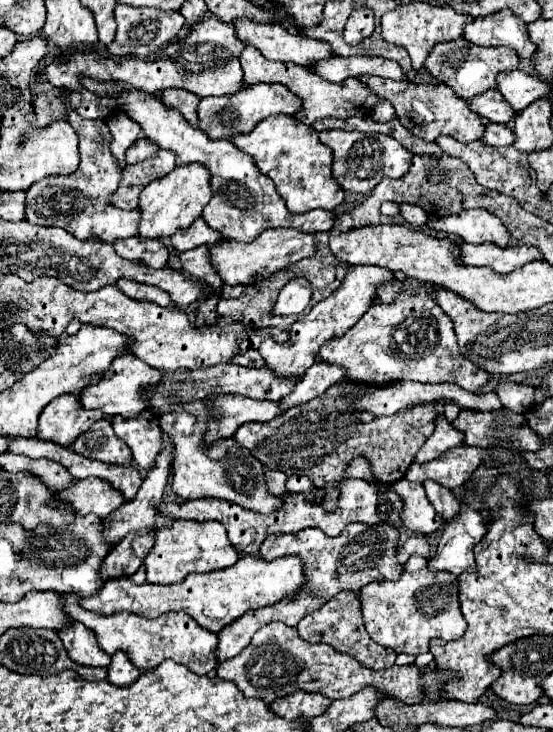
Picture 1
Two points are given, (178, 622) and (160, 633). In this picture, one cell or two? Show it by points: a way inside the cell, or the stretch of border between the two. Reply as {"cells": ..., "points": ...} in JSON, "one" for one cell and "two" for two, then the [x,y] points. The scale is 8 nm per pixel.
{"cells":"one","points":[[177,631]]}

